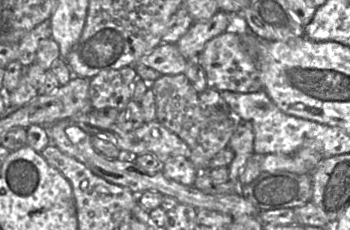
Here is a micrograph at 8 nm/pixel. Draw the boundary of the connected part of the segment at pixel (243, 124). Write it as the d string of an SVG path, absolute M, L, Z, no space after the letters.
M242 120L232 136L229 147L234 152L234 159L228 166L229 182L237 189L237 194L242 195L242 184L238 176L243 171L249 158L254 154L254 129L250 122Z

